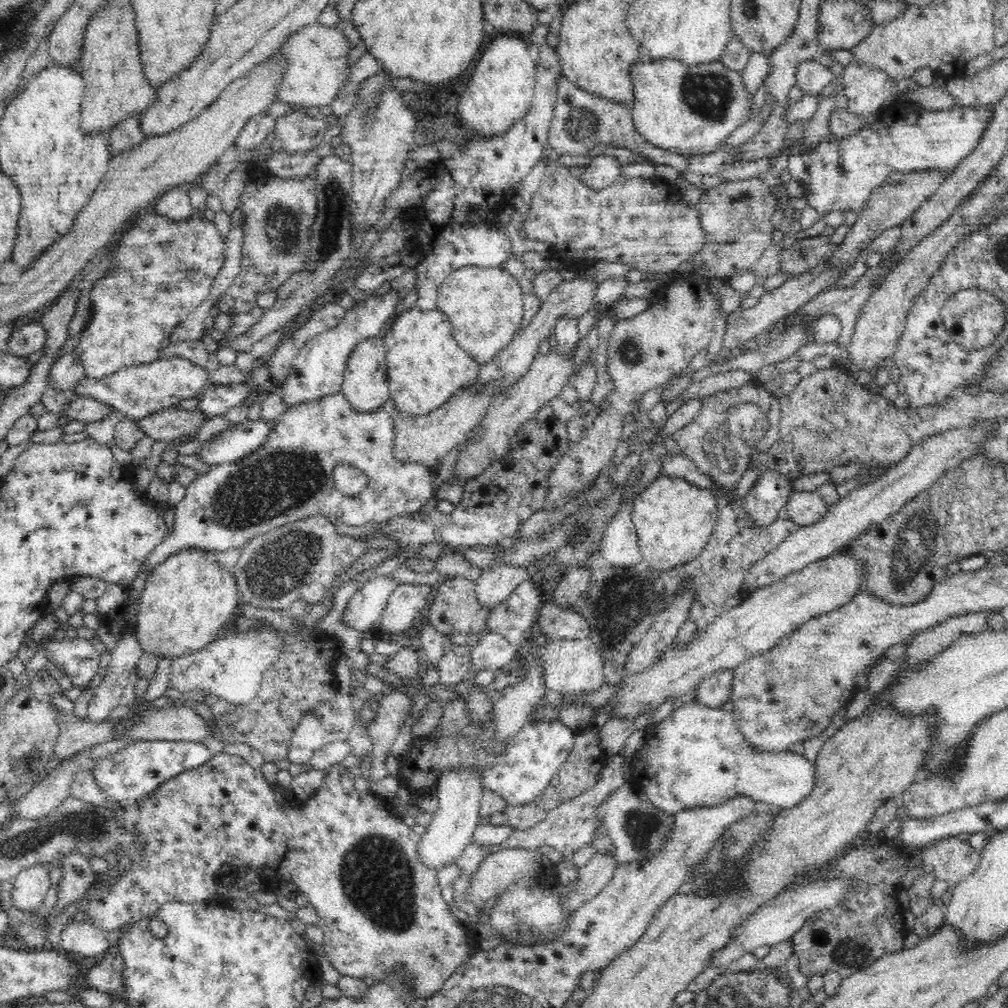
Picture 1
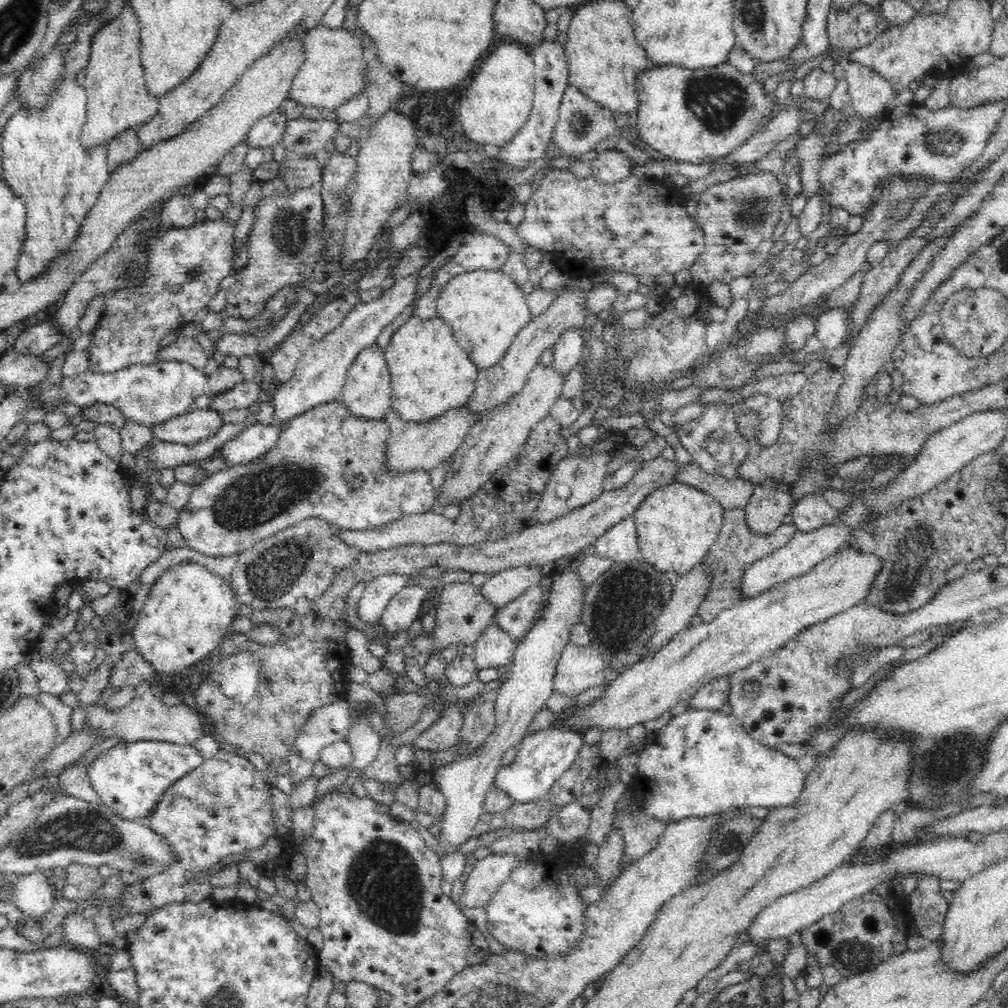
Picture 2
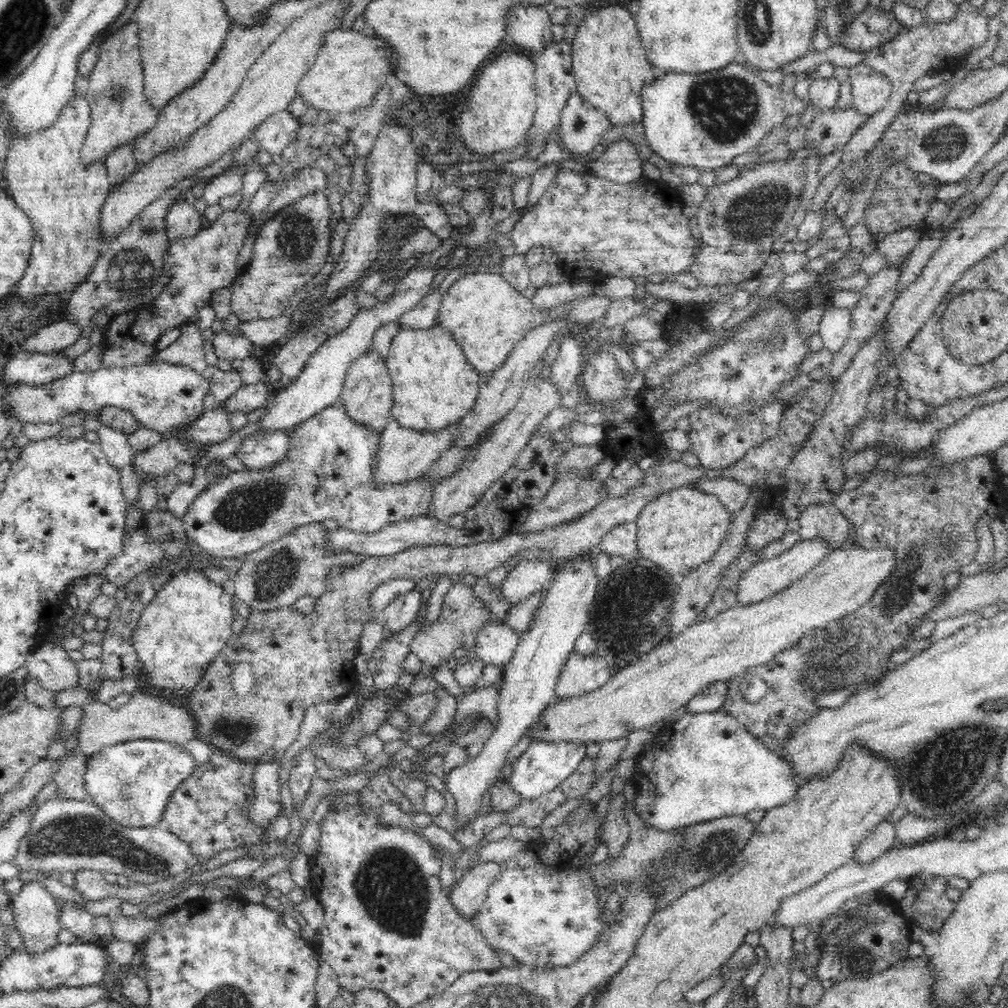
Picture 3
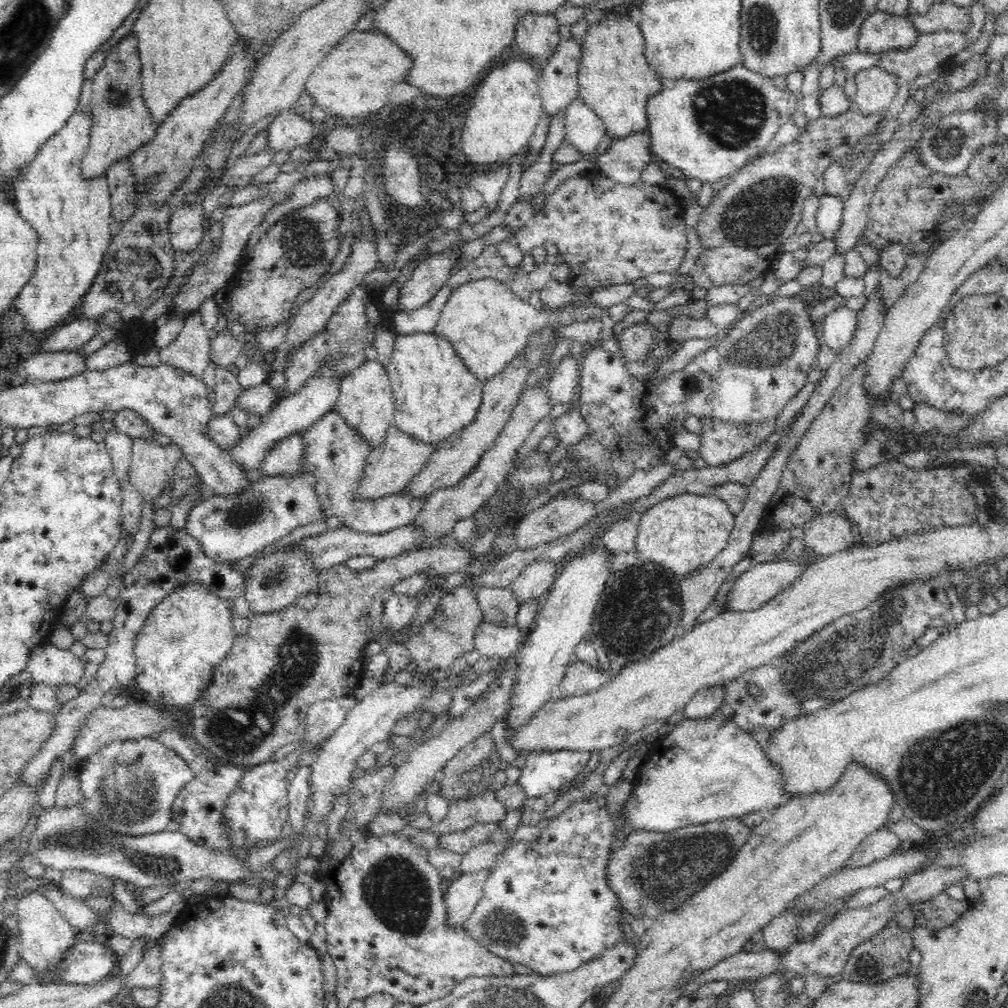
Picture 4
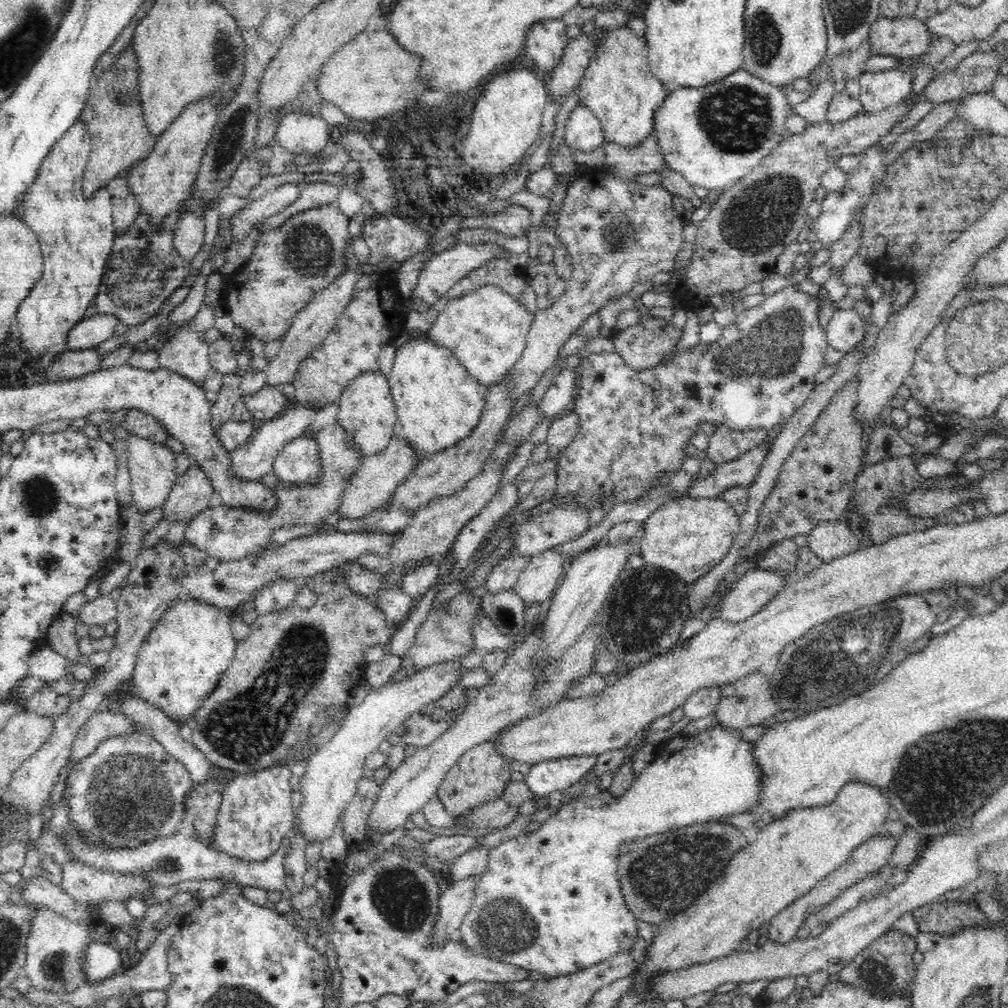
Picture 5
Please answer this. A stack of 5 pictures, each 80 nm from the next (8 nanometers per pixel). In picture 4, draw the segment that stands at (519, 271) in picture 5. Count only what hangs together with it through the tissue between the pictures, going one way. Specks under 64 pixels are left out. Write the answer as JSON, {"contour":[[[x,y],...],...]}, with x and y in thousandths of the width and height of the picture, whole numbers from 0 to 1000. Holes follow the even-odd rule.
{"contour":[[[486,242],[478,248],[473,256],[469,256],[460,266],[452,269],[443,278],[443,282],[450,288],[465,278],[489,276],[505,284],[503,281],[506,276],[505,267],[506,264],[494,254],[493,245]]]}

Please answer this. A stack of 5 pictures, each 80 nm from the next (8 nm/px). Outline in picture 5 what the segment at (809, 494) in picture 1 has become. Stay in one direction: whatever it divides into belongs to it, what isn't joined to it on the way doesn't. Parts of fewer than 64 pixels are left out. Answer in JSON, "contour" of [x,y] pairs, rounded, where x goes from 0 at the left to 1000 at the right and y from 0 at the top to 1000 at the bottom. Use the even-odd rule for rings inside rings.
{"contour":[[[838,513],[827,518],[810,520],[802,530],[802,543],[816,558],[829,556],[831,552],[851,547],[853,536],[845,530],[845,525]]]}

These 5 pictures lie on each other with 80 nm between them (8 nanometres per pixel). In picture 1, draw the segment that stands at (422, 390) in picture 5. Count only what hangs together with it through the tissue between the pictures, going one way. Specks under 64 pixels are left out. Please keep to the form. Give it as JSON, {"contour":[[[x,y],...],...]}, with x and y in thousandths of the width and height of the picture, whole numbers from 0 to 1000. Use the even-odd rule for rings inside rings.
{"contour":[[[415,303],[399,309],[391,323],[383,329],[380,335],[383,344],[384,374],[386,394],[391,398],[393,405],[399,409],[422,412],[435,403],[439,402],[455,385],[469,382],[473,379],[476,360],[472,359],[450,335],[449,324],[445,313],[437,307],[421,308]]]}

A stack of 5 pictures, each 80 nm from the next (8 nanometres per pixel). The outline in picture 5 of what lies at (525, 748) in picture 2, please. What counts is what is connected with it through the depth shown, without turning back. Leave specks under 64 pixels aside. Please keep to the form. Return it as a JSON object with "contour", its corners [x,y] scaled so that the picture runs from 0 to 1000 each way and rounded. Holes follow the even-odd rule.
{"contour":[[[575,749],[537,754],[527,759],[519,774],[530,790],[545,790],[552,784],[562,784],[573,776],[591,758],[591,752],[592,749]]]}

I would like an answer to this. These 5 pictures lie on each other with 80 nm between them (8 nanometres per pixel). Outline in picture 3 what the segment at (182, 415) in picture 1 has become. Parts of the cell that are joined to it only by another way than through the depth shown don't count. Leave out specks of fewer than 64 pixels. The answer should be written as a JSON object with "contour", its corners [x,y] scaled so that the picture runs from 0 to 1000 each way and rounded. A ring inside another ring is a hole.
{"contour":[[[215,405],[202,408],[189,422],[186,421],[178,435],[184,433],[188,438],[199,440],[219,439],[230,432],[230,426],[226,410],[220,405]]]}

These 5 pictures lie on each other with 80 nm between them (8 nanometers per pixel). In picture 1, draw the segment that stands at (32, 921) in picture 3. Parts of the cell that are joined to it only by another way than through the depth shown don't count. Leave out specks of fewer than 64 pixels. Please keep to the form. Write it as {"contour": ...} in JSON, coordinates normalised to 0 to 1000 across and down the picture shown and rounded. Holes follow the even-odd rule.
{"contour":[[[36,856],[20,865],[12,873],[12,899],[23,904],[35,905],[53,876],[50,864],[51,861],[46,856]]]}

